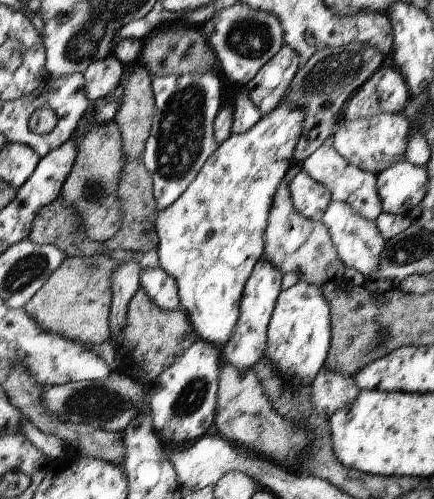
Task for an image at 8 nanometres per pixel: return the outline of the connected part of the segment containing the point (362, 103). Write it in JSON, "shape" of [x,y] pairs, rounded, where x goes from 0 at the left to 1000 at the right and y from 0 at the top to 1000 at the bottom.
{"shape":[[[873,134],[802,200],[788,236],[827,240],[873,226],[924,226],[942,200],[938,166],[915,134]]]}

